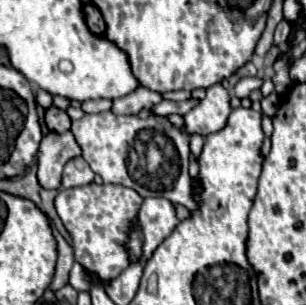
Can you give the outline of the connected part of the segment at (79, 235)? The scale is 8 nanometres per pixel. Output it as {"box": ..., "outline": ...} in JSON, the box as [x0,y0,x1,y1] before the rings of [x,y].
{"box":[54,184,142,282],"outline":[[[86,184],[78,188],[58,190],[54,200],[56,212],[72,236],[74,258],[84,266],[86,272],[98,274],[100,280],[108,282],[116,278],[124,268],[130,266],[126,254],[126,240],[128,240],[128,224],[136,220],[138,208],[142,198],[138,192],[118,184]]]}

